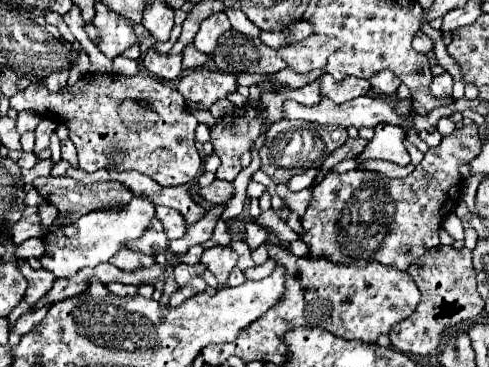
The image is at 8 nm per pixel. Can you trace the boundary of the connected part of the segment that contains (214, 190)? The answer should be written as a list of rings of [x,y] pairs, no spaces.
[[[215,180],[211,186],[199,188],[199,194],[201,194],[207,202],[211,202],[211,204],[215,204],[215,206],[227,204],[227,200],[233,196],[233,192],[235,192],[233,182],[227,182],[227,180]]]

